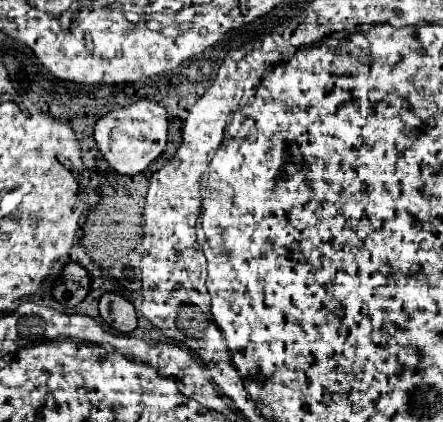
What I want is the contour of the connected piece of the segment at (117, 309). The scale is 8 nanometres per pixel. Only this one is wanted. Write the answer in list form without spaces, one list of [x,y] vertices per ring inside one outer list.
[[[104,293],[100,299],[100,317],[118,333],[132,333],[136,329],[134,305],[116,293]]]

